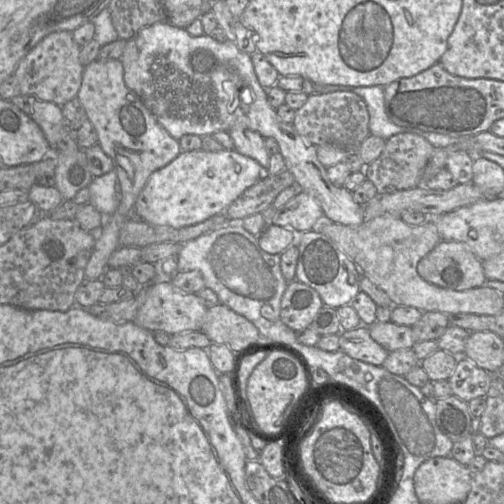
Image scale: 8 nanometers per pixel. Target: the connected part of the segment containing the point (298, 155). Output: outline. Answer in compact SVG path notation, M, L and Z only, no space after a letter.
M157 22L140 29L126 41L122 56L123 79L158 123L177 141L186 134L209 136L218 131L229 131L233 126L245 126L263 138L277 141L285 166L292 173L300 191L310 194L321 206L324 215L333 223L356 227L365 221L363 206L355 202L352 192L344 186L335 186L328 178L325 168L317 157L317 146L304 139L293 124L285 123L267 100L266 89L257 78L251 55L241 52L236 43L218 42L209 35L191 36L186 29L167 22Z

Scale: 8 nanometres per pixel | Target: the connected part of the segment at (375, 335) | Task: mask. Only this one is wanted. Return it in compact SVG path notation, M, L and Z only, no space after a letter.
M375 322L369 326L371 338L388 352L399 349L412 349L416 341L412 327L392 323Z

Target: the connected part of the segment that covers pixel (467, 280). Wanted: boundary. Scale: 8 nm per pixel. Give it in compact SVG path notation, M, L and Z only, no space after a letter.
M441 240L417 265L418 274L436 286L464 291L485 284L482 261L462 242Z

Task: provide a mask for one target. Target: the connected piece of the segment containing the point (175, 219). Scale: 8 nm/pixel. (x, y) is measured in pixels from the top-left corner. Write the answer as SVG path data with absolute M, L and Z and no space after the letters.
M203 149L181 153L165 167L154 171L140 194L135 205L134 214L137 218L157 226L182 228L201 223L215 215L223 214L246 189L253 186L263 177L264 168L253 158L242 155L234 150L218 152Z

